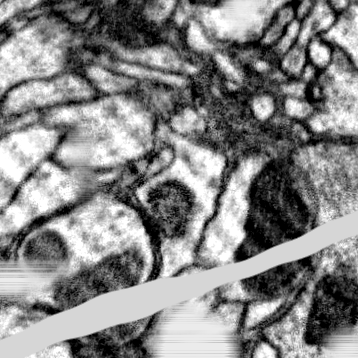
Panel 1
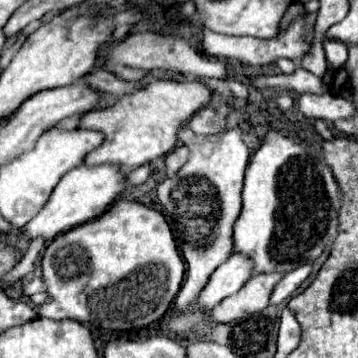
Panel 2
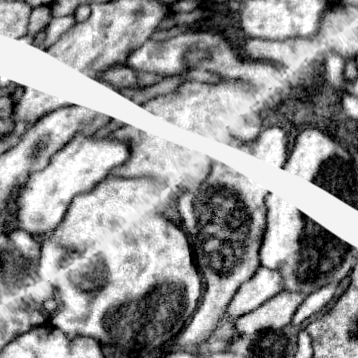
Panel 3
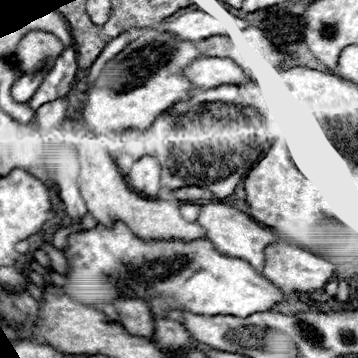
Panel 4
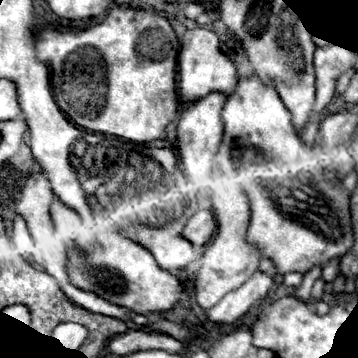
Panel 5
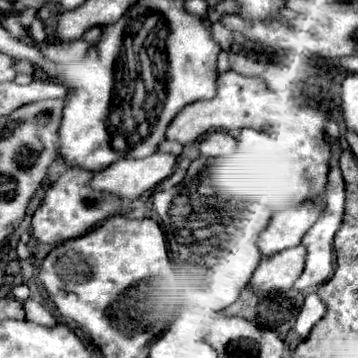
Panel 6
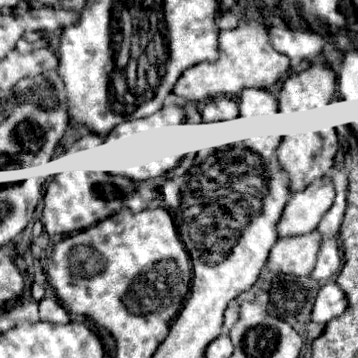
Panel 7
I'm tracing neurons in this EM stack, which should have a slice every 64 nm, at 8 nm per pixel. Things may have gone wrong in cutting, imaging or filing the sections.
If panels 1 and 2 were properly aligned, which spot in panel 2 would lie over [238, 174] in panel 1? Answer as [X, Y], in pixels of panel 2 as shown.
[259, 168]

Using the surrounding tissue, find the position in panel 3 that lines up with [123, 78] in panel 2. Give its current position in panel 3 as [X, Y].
[153, 80]

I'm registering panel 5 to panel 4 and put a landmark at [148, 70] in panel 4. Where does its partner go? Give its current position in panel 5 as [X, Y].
[98, 263]

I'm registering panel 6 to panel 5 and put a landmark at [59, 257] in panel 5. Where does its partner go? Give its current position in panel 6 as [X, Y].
[314, 238]

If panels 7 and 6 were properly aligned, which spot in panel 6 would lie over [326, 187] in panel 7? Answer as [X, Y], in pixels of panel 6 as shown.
[321, 197]

